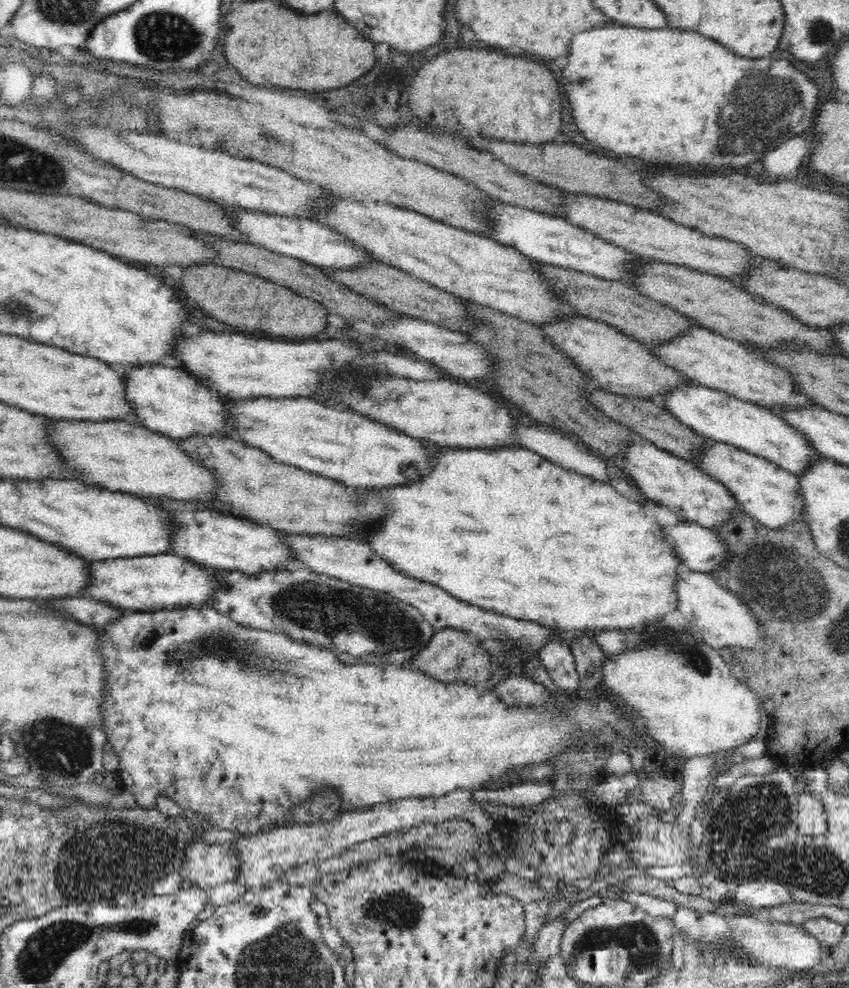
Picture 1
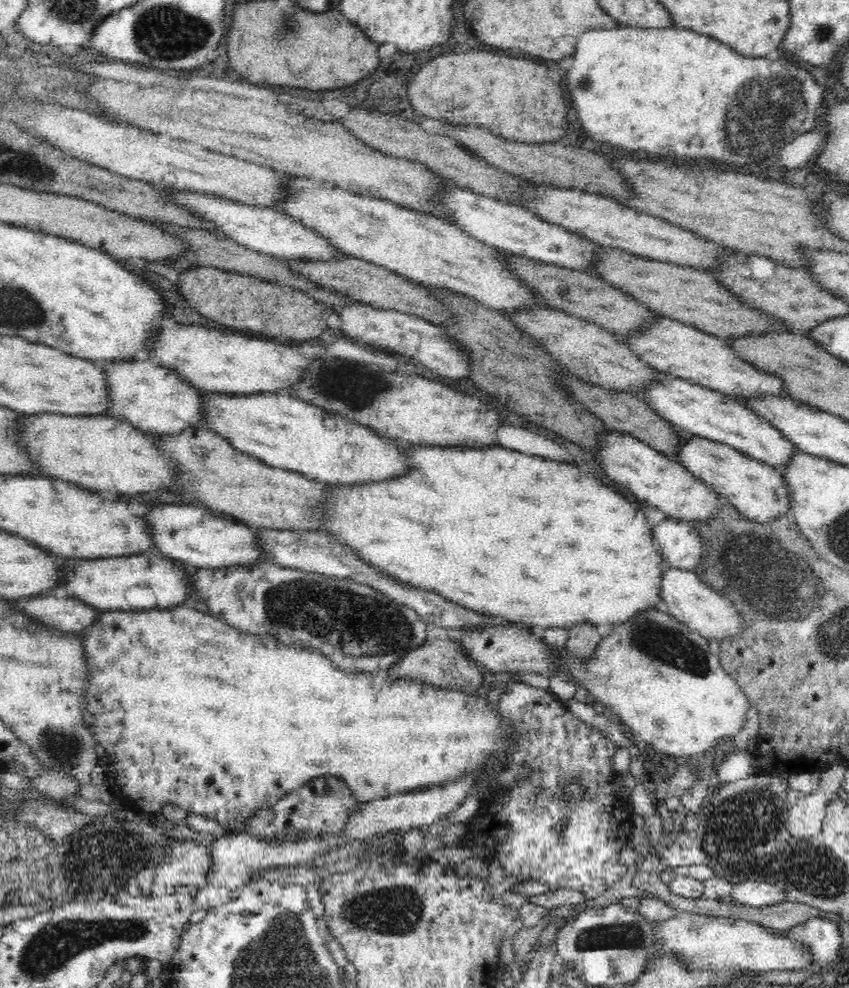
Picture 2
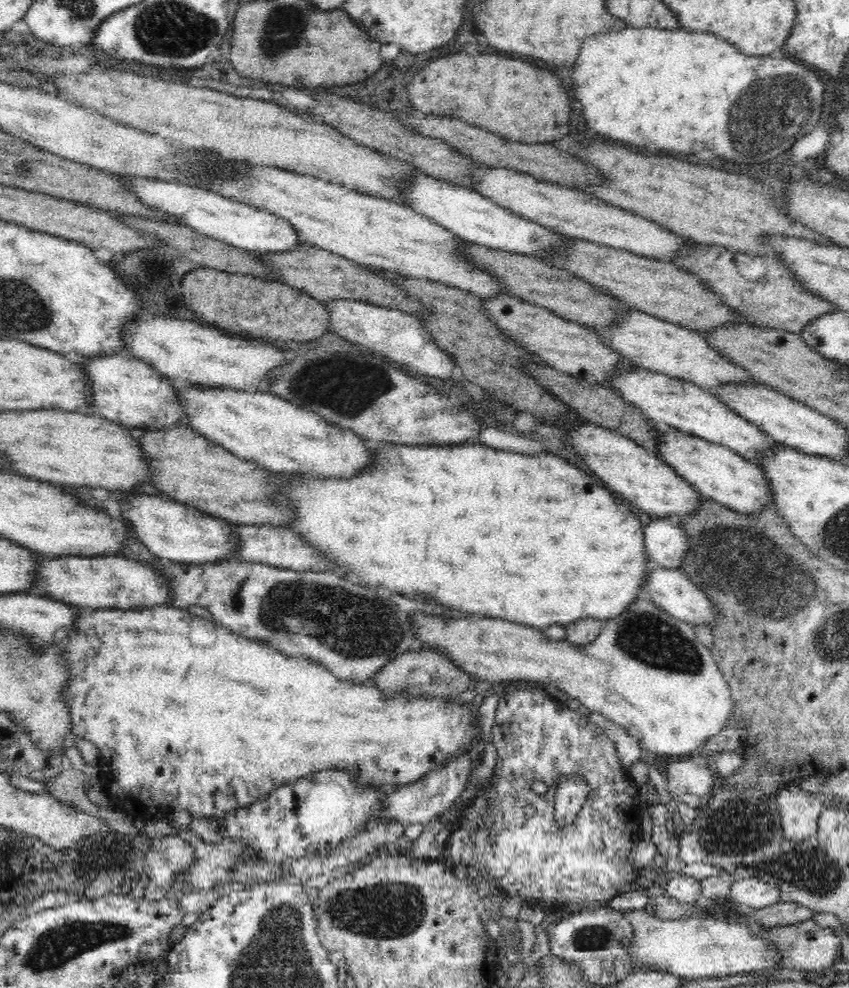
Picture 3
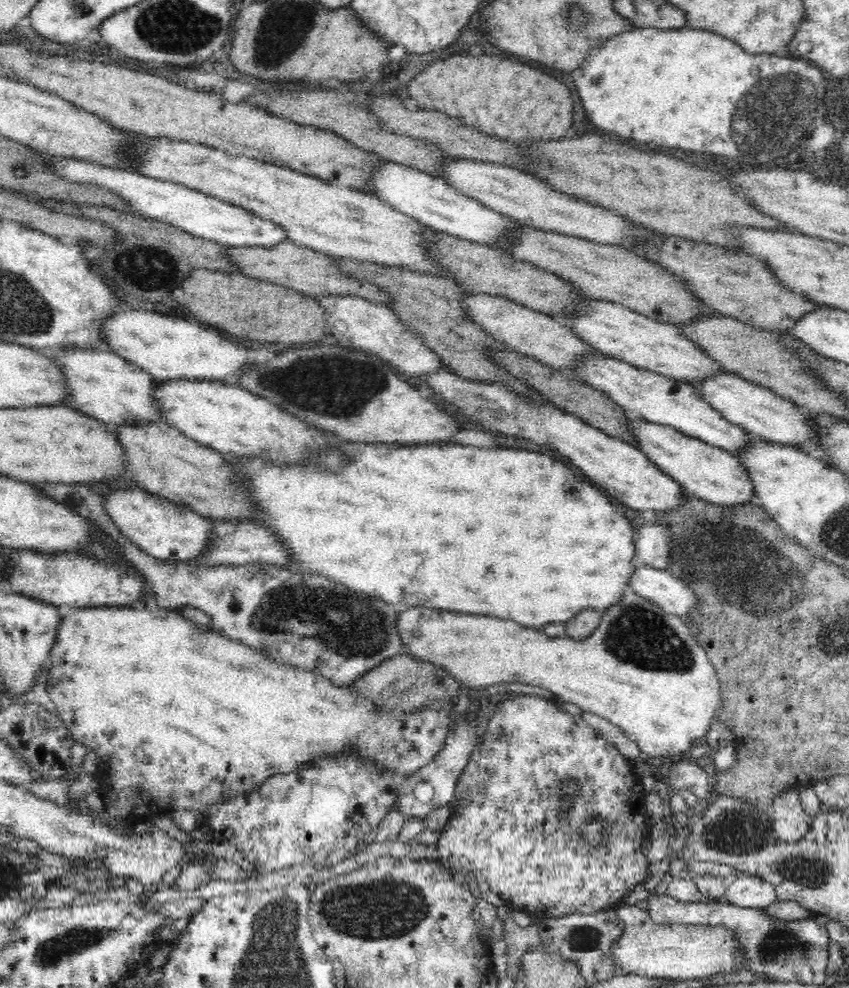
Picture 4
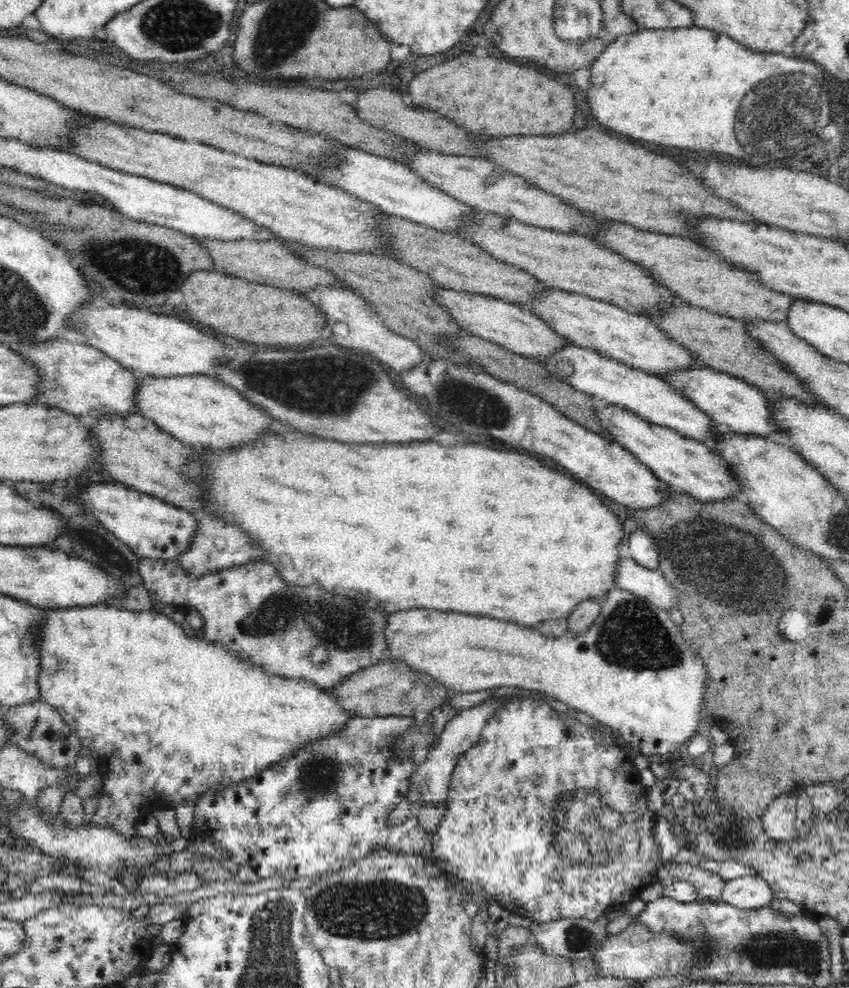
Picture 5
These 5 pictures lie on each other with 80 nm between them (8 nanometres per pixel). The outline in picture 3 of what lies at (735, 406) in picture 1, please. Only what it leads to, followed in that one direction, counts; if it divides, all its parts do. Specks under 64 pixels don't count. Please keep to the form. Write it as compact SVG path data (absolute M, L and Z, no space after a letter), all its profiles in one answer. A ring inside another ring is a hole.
M641 367L632 368L630 372L620 372L620 375L610 386L618 389L627 401L642 408L646 417L657 425L676 427L694 437L730 447L734 452L756 463L773 455L774 450L782 445L769 432L738 414L722 399L718 399L718 395L709 389Z

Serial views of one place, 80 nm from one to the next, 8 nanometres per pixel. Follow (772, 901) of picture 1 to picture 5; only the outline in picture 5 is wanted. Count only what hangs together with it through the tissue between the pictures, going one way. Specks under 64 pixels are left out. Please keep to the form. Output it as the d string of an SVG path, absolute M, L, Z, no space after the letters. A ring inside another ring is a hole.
M756 874L726 881L721 896L721 902L741 909L768 908L774 899L772 887Z

